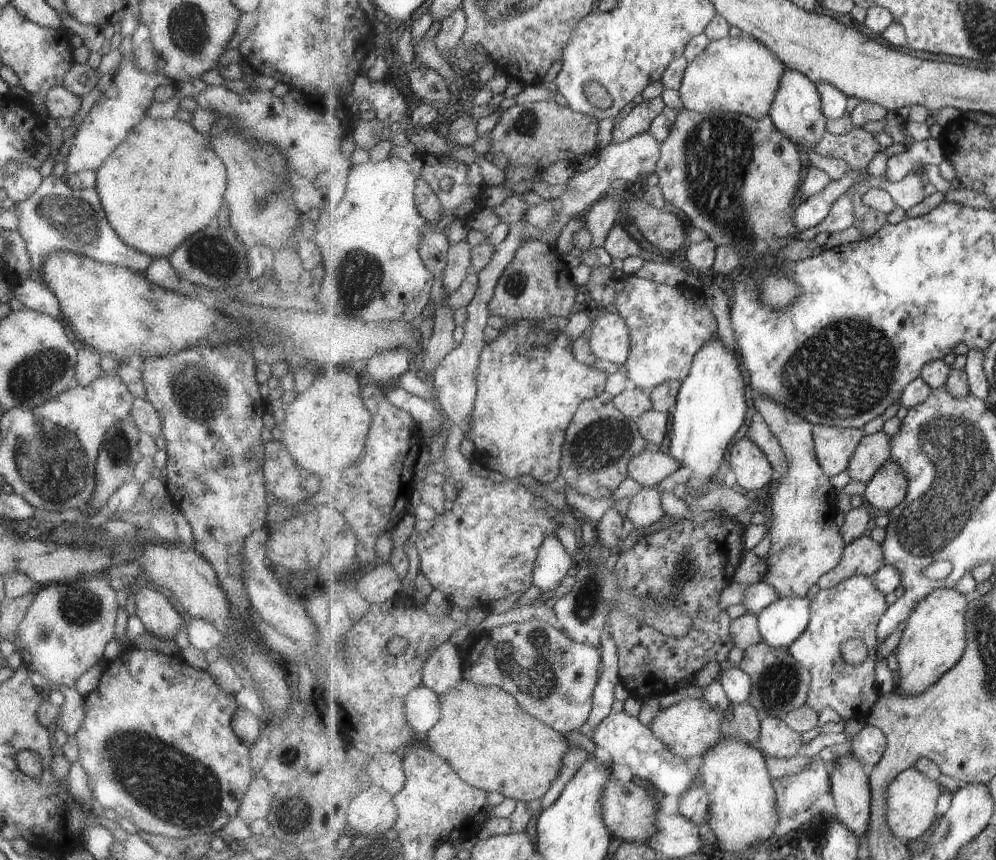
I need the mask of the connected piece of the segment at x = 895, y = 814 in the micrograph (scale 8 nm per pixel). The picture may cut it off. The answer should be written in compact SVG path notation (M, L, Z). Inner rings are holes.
M915 767L908 768L906 771L895 778L890 784L890 794L887 801L887 814L892 831L903 840L917 840L923 836L937 820L937 800L943 796L941 794L941 784L923 771Z

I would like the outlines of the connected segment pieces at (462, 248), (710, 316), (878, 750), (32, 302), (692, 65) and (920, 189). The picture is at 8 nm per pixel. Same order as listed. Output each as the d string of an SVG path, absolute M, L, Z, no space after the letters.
M466 240L451 246L442 278L447 296L455 294L471 272L474 272L472 246Z
M631 274L626 289L617 295L614 303L617 312L621 313L630 324L632 332L632 347L630 358L622 369L628 374L634 386L643 390L653 390L661 383L680 380L683 382L690 375L695 355L718 334L718 317L704 301L703 291L688 286L675 288L654 280L638 277Z
M865 725L851 740L852 752L863 762L875 766L886 754L888 738L882 728Z
M27 277L13 284L14 297L22 306L38 313L59 318L58 300L53 293L37 279Z
M751 36L711 41L705 52L690 61L679 90L684 108L700 113L725 111L760 121L770 114L786 64L766 44Z
M919 170L911 172L902 181L897 182L870 175L869 182L857 183L851 186L851 190L853 189L856 194L863 196L872 188L883 189L891 193L899 207L903 210L909 210L909 208L913 208L913 206L917 206L919 202L925 200L925 196L927 196L925 184L925 176Z

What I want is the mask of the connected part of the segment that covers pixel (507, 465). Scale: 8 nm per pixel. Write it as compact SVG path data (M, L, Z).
M523 319L510 322L509 326L505 327L493 341L484 346L484 349L480 354L478 368L478 395L476 396L475 410L473 413L474 419L472 420L472 427L464 434L464 438L474 442L475 448L487 458L491 463L491 467L498 470L503 476L507 478L516 478L518 476L523 476L524 473L529 473L534 475L537 480L543 482L555 480L560 472L563 447L566 441L565 431L572 423L579 406L581 406L581 403L584 403L585 400L595 398L605 392L609 374L597 370L597 368L592 365L579 362L579 360L575 358L575 354L573 354L573 341L572 336L569 336L565 332L565 329L561 331L558 331L557 329L546 330L545 328L537 326L537 321L534 321L533 319Z

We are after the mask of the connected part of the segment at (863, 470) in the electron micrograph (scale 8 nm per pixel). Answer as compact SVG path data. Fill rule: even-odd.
M883 430L864 436L848 466L850 480L869 484L883 464L891 459L891 441L892 436Z

